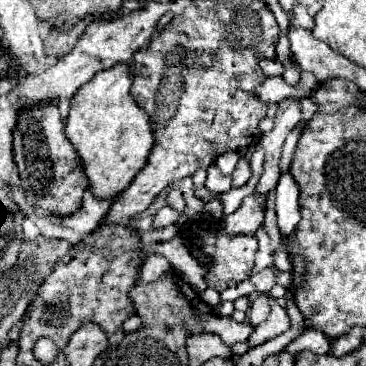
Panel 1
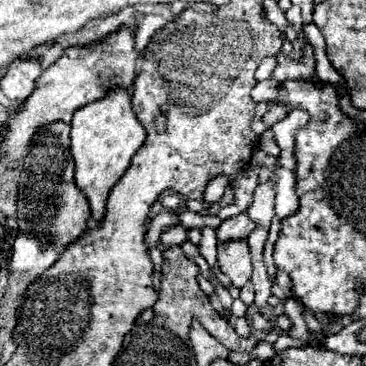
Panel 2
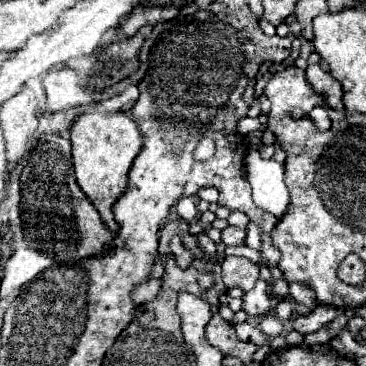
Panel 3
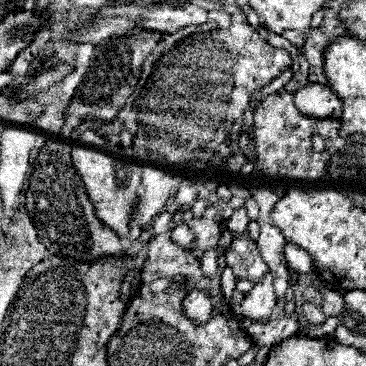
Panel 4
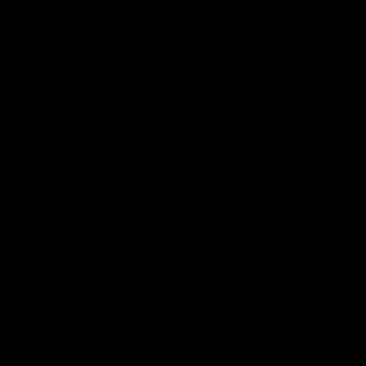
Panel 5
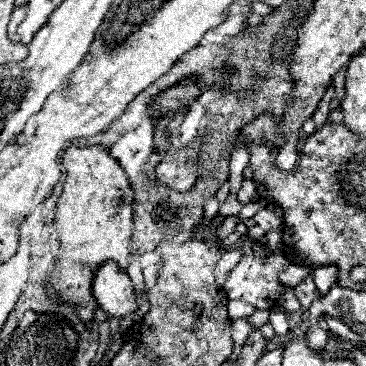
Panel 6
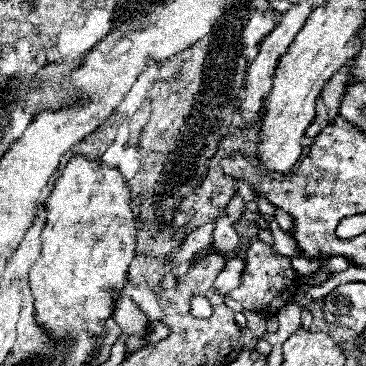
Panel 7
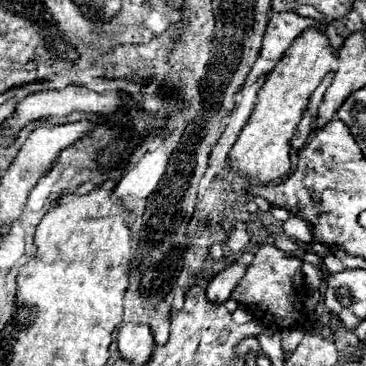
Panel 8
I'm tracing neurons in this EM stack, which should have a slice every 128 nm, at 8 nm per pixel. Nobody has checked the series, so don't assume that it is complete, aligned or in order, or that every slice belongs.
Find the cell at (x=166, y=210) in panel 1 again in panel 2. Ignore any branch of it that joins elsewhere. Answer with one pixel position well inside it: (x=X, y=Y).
(x=165, y=220)

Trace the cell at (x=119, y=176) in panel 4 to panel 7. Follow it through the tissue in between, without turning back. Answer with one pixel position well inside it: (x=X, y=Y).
(x=90, y=238)

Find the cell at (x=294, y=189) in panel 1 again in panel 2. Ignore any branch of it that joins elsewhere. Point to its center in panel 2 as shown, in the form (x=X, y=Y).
(x=287, y=202)

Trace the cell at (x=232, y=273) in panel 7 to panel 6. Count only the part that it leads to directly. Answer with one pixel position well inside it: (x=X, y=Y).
(x=229, y=260)

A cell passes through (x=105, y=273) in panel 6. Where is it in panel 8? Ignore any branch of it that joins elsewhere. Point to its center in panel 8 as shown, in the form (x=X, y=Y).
(x=136, y=342)

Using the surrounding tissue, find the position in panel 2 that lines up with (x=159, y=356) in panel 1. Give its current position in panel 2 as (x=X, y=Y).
(x=167, y=352)

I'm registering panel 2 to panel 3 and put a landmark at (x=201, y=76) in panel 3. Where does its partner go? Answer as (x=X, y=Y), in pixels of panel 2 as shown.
(x=202, y=80)

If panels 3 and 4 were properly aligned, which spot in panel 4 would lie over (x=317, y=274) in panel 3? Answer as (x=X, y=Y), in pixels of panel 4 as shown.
(x=321, y=255)

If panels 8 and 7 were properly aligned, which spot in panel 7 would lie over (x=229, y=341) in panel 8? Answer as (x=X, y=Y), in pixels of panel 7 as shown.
(x=229, y=345)

